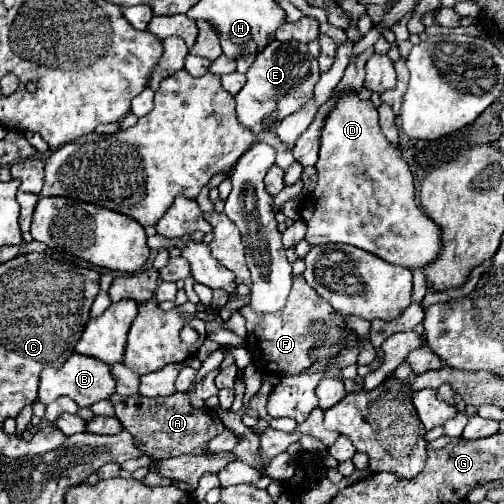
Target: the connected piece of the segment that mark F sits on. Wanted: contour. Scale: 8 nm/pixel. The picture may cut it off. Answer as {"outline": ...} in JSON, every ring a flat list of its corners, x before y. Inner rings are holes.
{"outline":[[296,276,292,284,292,292,288,298,288,304,278,314,254,314,250,306,244,306,238,310,246,318,246,330,248,330,248,352,252,356,252,364,262,374,274,374,274,376,286,376,286,374,300,374,312,364,310,350,314,346,322,346,322,338,314,338,310,334,310,326,314,322,322,322,324,326,338,326,340,330,346,330,346,346,360,344,358,364,366,366,376,358,376,350,370,342,360,342,360,336,346,324,340,312,336,312,324,298,318,296,314,288,310,288,304,280,304,276]]}

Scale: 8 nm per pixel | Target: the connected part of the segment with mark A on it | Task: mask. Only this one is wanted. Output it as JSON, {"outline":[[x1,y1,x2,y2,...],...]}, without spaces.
{"outline":[[112,394,110,400,116,408,116,418,122,422,136,438,136,446,152,458,174,458,182,454,206,454,206,442,218,436,224,426,218,422,218,416,210,408,194,408,188,402,188,394,174,394,166,398,146,398,146,396,128,396,122,398]]}

